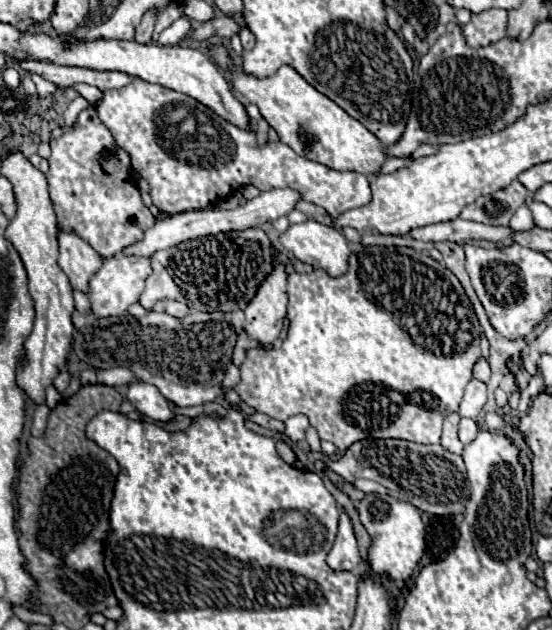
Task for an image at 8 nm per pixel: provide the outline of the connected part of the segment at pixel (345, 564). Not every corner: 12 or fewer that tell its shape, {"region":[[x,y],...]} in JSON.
{"region":[[340,508],[336,542],[326,562],[354,570],[362,562],[356,534]]}

